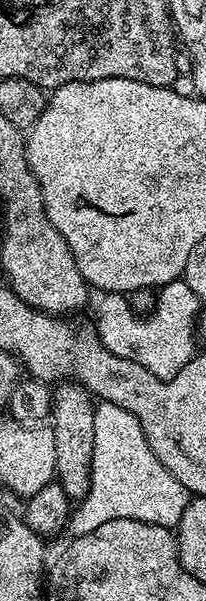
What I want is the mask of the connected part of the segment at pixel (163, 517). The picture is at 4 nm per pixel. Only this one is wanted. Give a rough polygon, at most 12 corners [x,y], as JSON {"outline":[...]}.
{"outline":[[96,403],[72,537],[129,518],[178,529],[189,493],[129,410]]}

